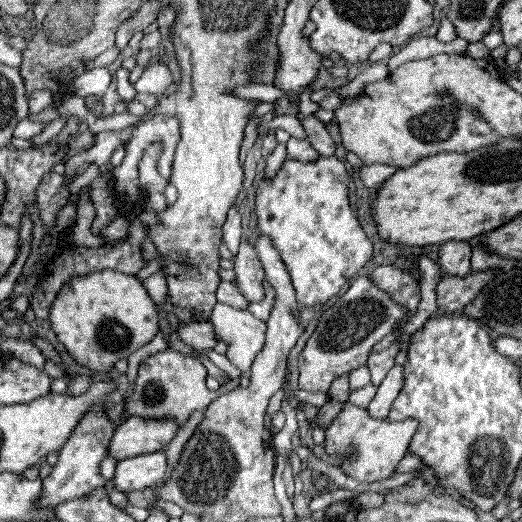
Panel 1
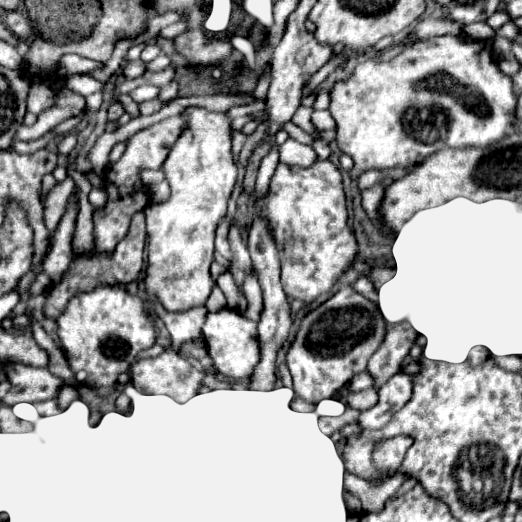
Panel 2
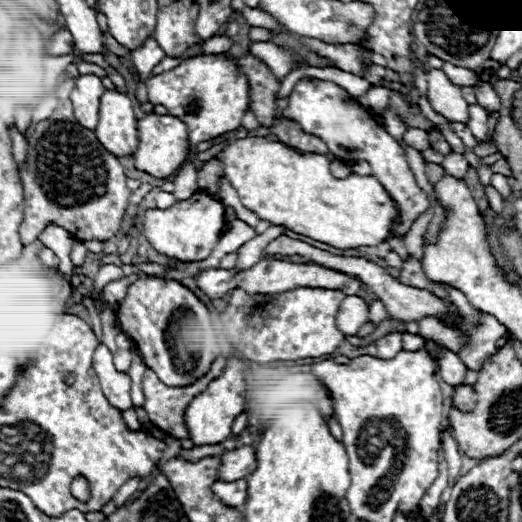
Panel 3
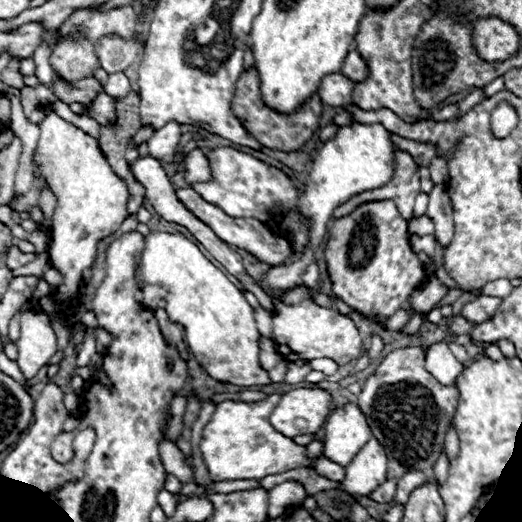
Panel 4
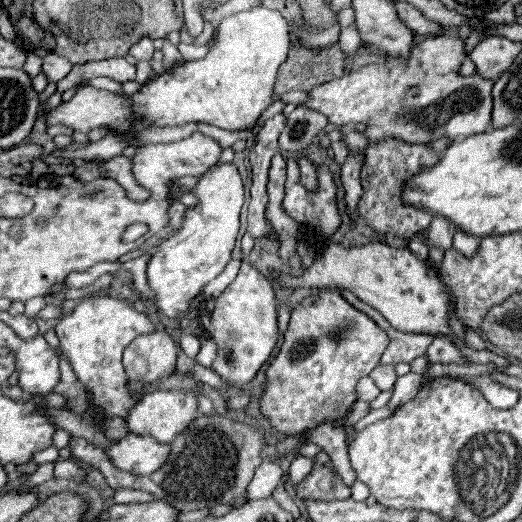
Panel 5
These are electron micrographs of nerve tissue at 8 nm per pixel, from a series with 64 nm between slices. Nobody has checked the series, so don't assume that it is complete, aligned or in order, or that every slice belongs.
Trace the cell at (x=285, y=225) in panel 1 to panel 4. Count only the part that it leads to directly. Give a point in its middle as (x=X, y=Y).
(x=246, y=183)

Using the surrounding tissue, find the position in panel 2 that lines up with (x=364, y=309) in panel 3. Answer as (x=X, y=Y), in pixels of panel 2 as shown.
(x=292, y=146)

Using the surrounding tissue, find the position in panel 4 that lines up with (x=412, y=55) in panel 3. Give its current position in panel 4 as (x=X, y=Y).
(x=42, y=399)

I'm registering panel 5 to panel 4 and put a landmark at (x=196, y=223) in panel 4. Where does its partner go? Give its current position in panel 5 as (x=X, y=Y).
(x=262, y=185)

